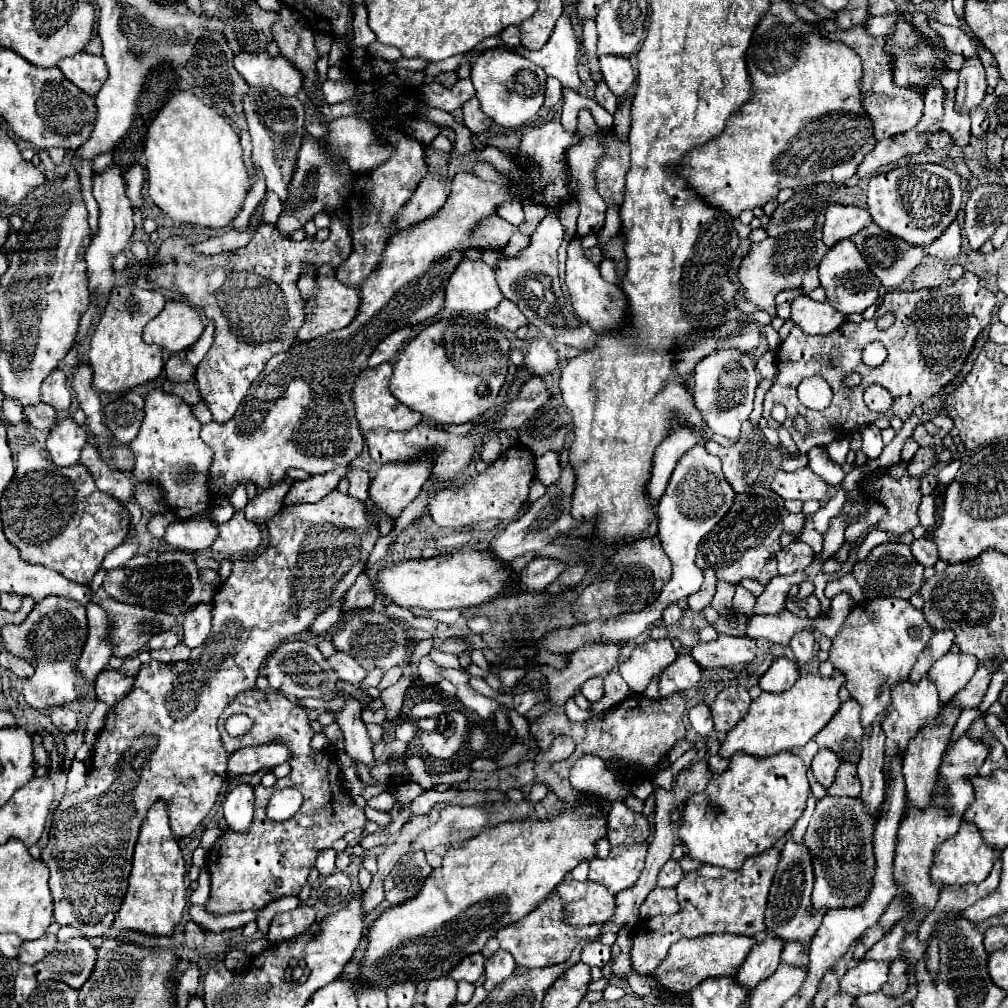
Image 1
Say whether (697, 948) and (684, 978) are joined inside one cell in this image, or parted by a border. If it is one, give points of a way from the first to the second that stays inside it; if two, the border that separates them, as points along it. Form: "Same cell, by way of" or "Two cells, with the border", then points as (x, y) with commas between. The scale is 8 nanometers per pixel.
Same cell, by way of (691, 963)

